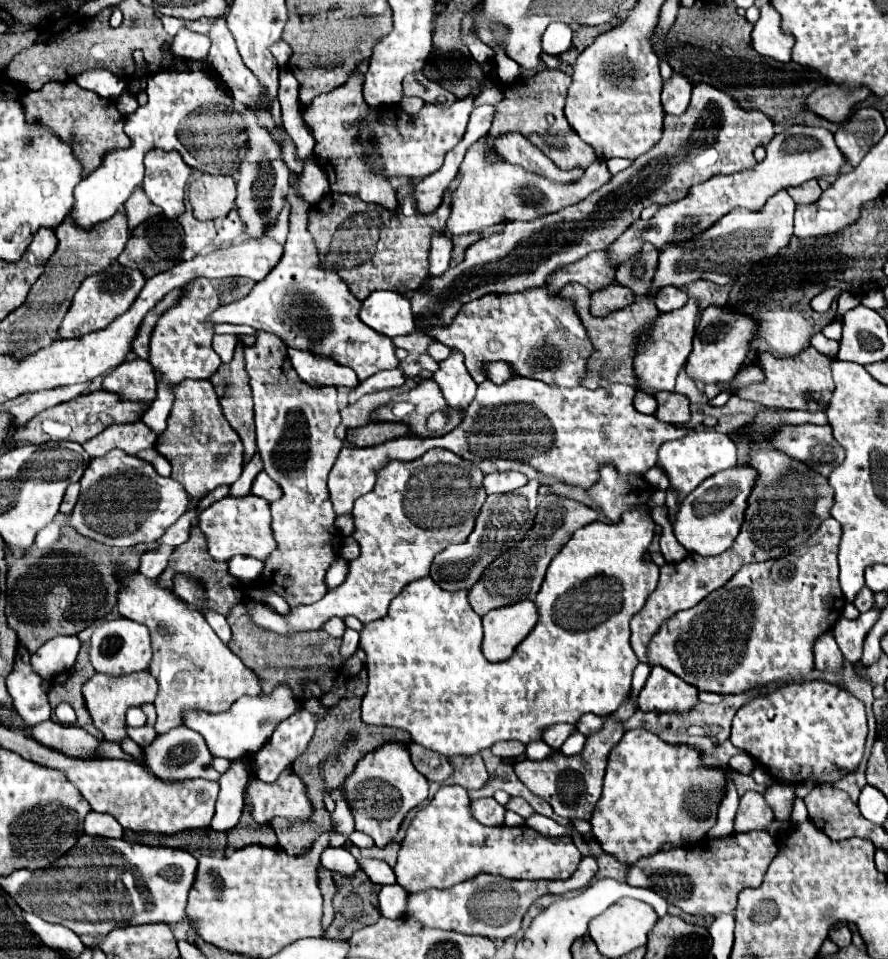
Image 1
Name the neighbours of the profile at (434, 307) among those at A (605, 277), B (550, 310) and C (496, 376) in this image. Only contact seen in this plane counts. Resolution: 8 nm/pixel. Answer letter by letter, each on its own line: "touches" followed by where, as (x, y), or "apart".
A: touches (573, 262)
B: touches (479, 298)
C: apart

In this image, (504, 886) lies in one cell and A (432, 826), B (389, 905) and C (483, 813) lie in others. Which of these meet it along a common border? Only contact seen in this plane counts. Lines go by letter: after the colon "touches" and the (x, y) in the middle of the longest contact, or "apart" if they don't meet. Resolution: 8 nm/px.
A: touches (502, 876)
B: touches (406, 904)
C: apart

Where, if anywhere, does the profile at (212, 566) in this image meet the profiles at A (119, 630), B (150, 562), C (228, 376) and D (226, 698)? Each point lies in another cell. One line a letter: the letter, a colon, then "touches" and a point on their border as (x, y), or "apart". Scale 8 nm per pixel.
A: apart
B: touches (167, 564)
C: apart
D: touches (163, 586)

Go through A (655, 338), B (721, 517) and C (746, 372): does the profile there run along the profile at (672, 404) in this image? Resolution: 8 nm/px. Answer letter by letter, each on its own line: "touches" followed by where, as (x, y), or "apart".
A: touches (663, 390)
B: apart
C: apart

